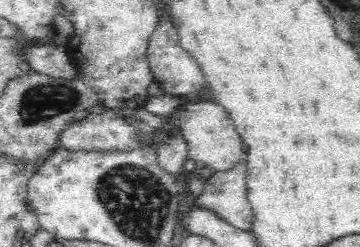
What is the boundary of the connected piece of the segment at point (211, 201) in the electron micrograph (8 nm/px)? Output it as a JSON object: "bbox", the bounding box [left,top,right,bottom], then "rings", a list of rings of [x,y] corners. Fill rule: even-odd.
{"bbox":[195,161,253,231],"rings":[[[240,161],[234,169],[216,172],[205,179],[202,194],[195,205],[203,207],[231,226],[249,231],[253,220],[246,195],[247,167]]]}

